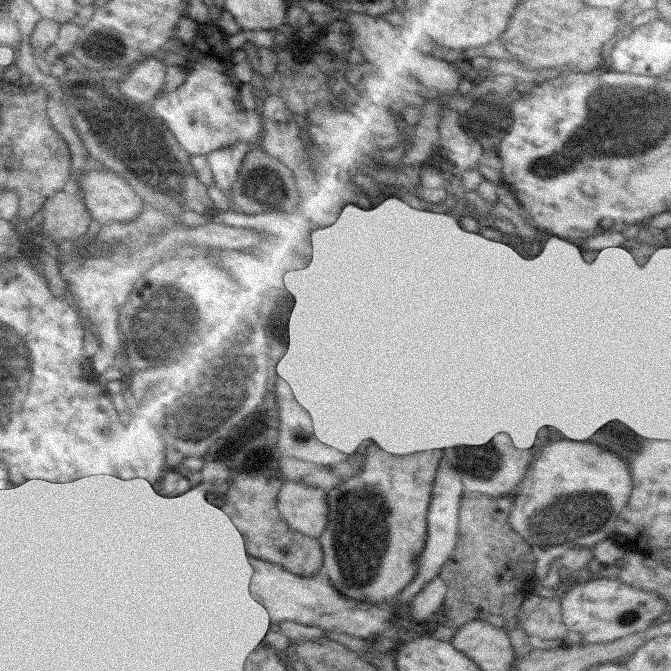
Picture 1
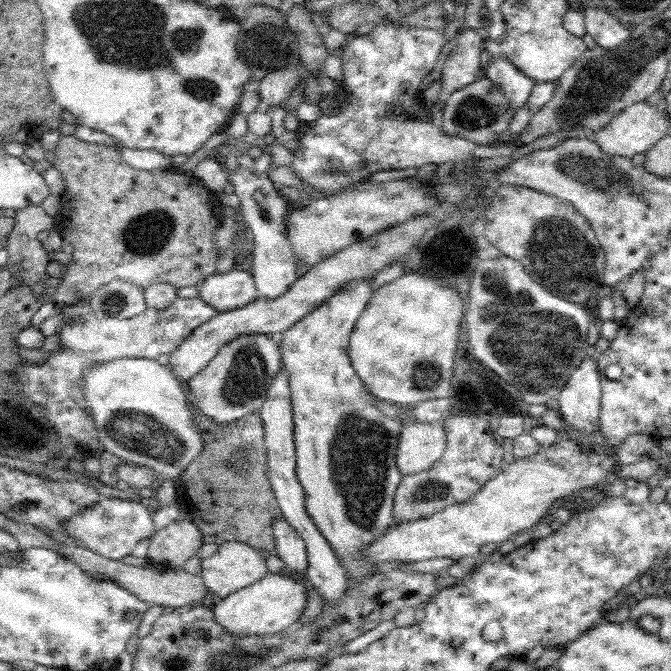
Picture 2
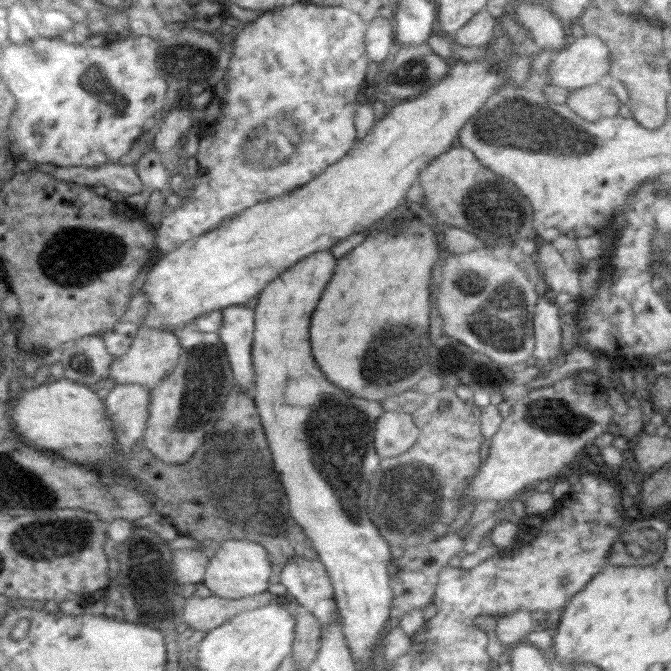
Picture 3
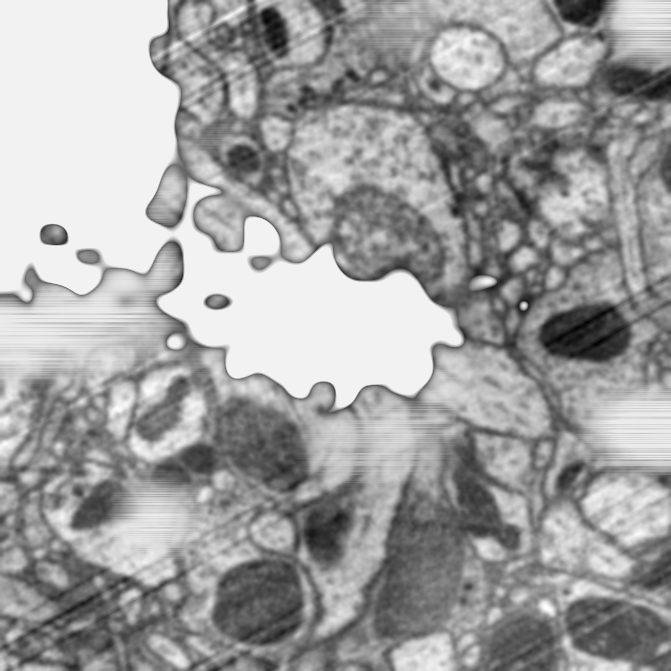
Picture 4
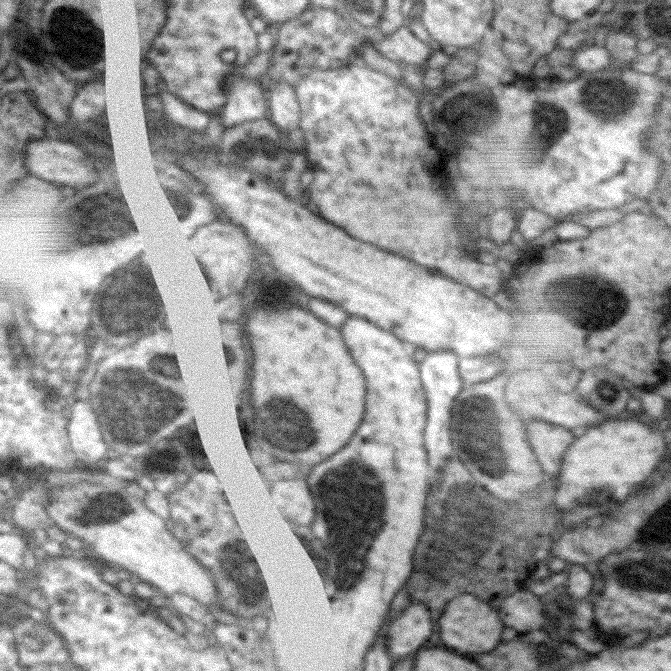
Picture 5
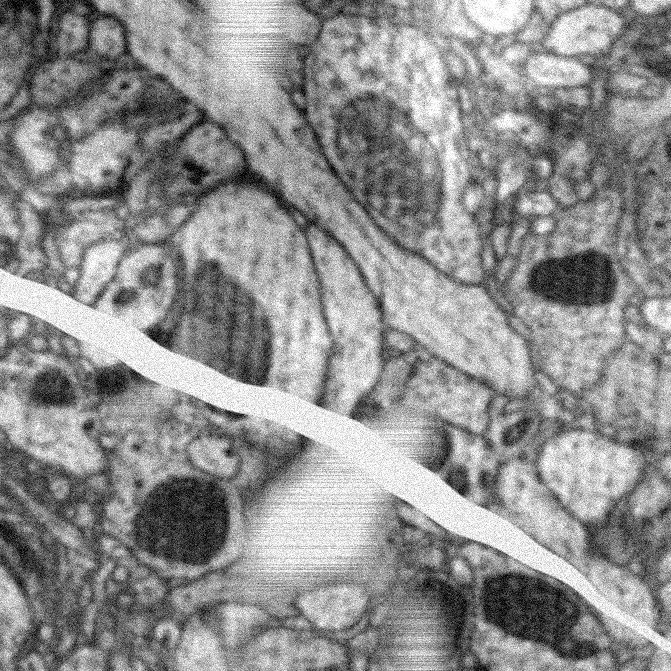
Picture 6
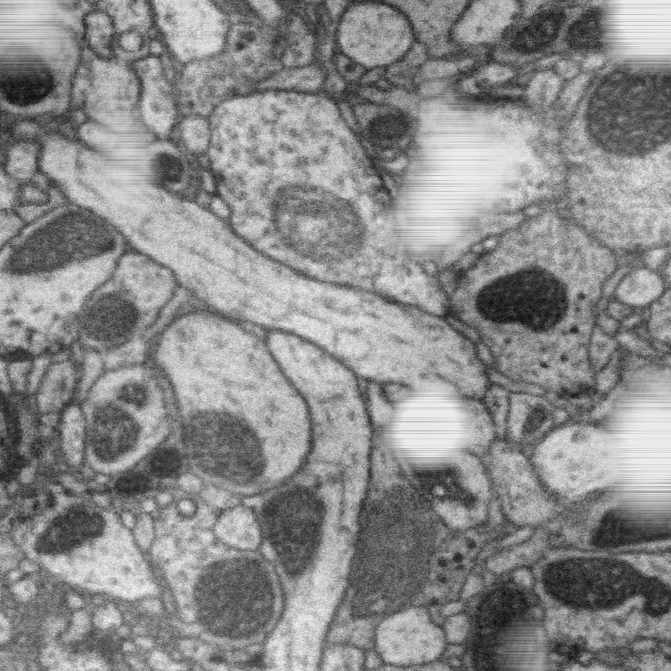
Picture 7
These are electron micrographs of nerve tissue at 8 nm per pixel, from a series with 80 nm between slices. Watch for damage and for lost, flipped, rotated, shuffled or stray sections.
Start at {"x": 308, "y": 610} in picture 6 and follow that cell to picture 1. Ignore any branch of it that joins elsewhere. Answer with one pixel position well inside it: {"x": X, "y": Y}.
{"x": 488, "y": 646}

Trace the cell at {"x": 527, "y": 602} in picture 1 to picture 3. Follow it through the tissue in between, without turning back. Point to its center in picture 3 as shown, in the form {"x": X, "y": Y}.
{"x": 189, "y": 566}

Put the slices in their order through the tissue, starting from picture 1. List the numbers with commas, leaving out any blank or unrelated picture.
1, 2, 5, 3, 7, 4, 6

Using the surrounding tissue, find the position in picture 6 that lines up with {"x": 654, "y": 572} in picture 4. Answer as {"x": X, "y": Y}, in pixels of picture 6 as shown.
{"x": 588, "y": 542}

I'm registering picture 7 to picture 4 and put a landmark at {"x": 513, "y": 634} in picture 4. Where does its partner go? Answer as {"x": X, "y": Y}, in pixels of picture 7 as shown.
{"x": 490, "y": 601}

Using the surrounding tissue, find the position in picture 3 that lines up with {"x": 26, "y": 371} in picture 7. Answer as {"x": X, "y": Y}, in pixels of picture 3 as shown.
{"x": 581, "y": 249}

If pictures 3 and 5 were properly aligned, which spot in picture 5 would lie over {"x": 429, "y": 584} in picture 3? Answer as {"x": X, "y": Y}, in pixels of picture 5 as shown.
{"x": 233, "y": 665}

